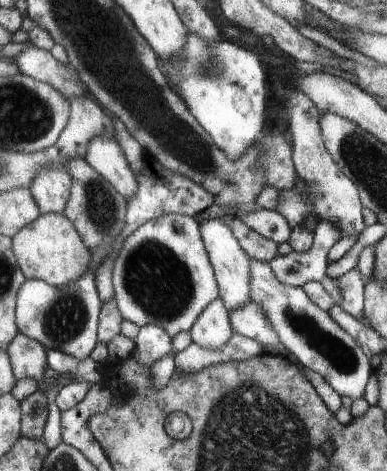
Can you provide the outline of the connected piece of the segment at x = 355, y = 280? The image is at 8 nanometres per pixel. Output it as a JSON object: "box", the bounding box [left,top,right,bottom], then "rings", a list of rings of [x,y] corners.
{"box":[336,267,371,327],"rings":[[[359,267],[348,270],[344,275],[336,278],[341,290],[340,307],[359,319],[363,324],[371,327],[363,316],[364,282]]]}

